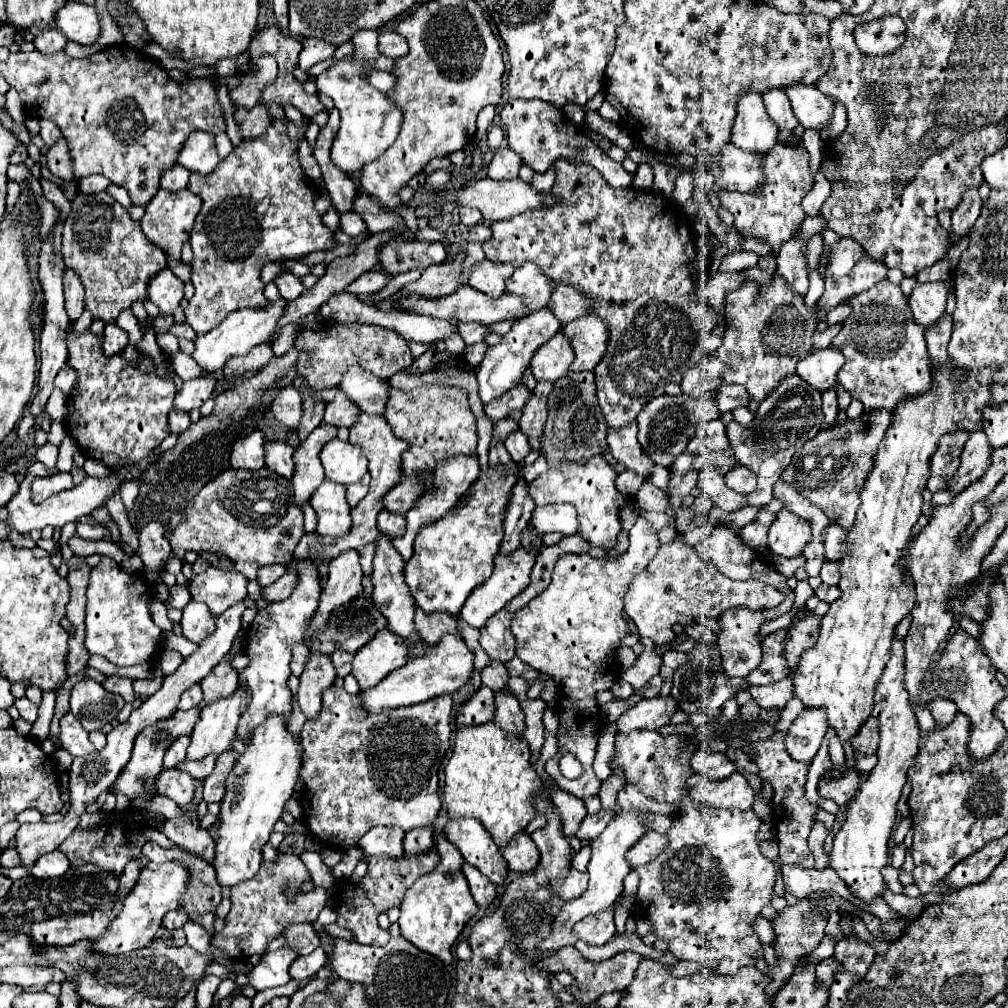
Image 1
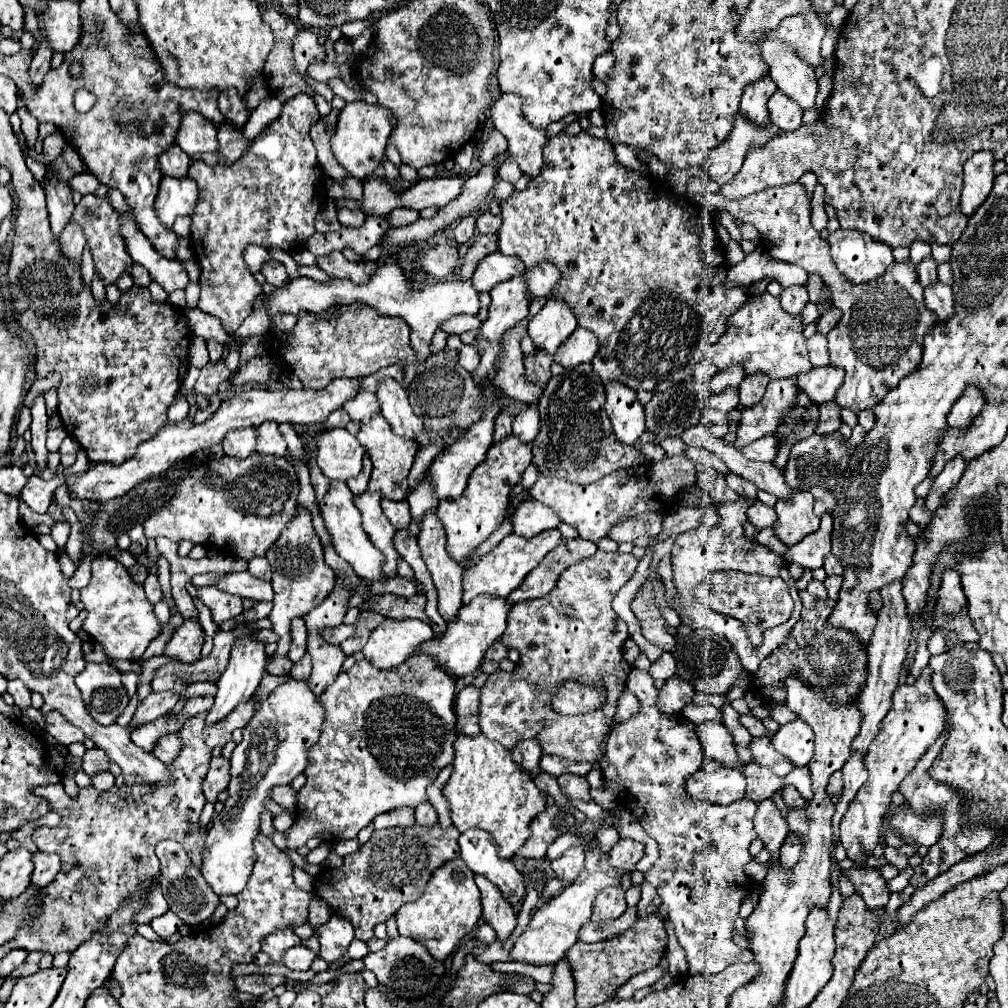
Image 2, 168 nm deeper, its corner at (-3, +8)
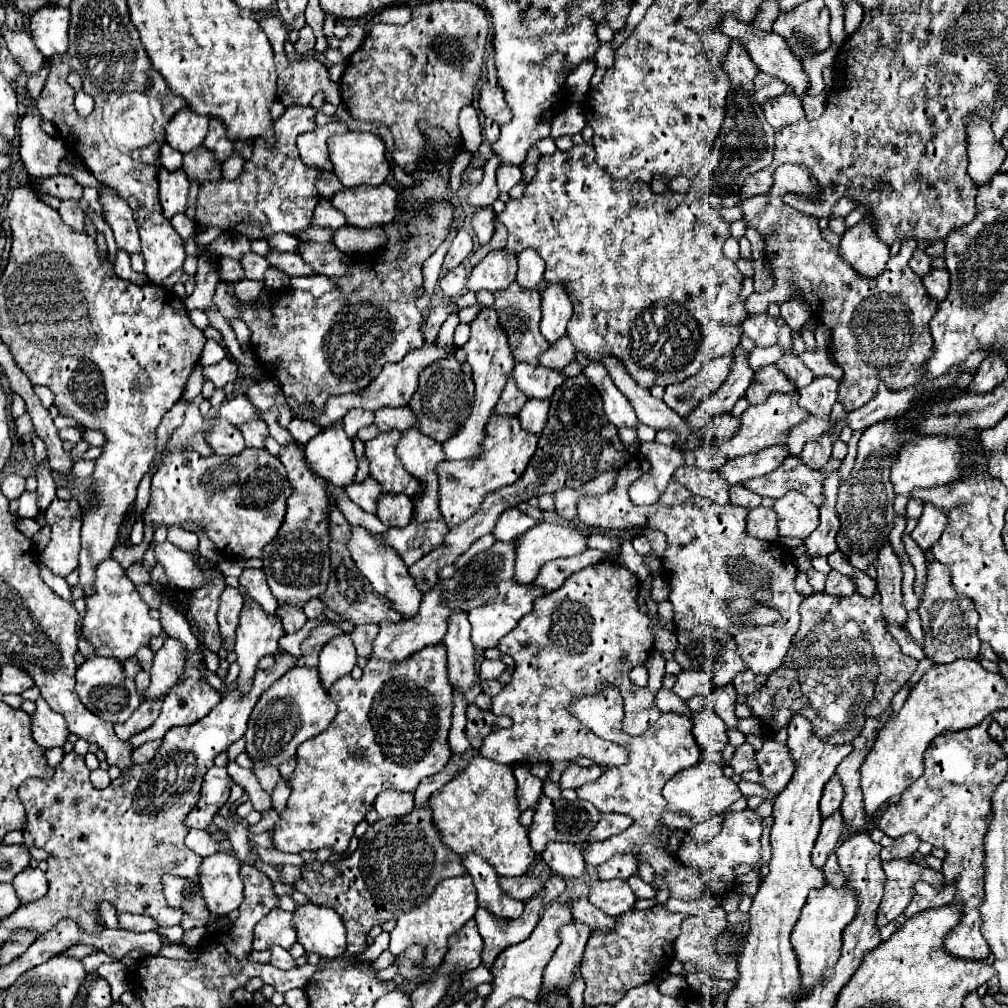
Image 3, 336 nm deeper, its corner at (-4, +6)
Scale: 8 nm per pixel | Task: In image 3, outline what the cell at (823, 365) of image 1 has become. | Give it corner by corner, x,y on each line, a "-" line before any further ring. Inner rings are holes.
817,377
805,389
799,389
799,405
811,415
829,415
833,403
837,401
839,383
831,377

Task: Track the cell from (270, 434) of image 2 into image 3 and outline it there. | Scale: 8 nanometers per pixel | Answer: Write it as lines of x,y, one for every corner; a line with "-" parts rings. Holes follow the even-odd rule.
253,417
253,419
249,419
247,423
243,423
243,425
239,427
239,431
243,433
247,447
263,447
265,437
269,435
267,425
265,425
259,417

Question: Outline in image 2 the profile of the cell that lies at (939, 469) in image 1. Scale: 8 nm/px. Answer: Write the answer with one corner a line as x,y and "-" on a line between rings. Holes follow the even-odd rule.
966,389
966,393
950,409
948,425
964,433
968,425
972,425
972,419
976,417
976,413
980,413
982,405
984,405
984,393
980,393
978,389

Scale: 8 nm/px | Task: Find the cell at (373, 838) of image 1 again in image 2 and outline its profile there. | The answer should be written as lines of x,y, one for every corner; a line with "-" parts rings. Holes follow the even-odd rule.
398,809
396,813
382,813
372,821
374,829
388,829
388,827
408,827
414,823
414,809

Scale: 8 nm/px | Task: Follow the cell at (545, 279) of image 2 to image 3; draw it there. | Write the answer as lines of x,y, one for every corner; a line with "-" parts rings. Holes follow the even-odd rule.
525,249
519,255
519,271
517,271
517,281
521,283
521,287
531,289
535,287
541,279
543,279
543,271
545,271
545,261
537,255
537,251
533,249

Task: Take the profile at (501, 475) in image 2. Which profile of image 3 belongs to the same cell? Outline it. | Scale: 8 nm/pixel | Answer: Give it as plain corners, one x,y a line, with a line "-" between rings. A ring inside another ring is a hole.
493,415
485,425
481,455
473,459
463,459
463,461
441,461
437,465
439,509
445,523
449,527
455,527
457,523
469,519
477,511
477,507
481,505
487,493
515,483
523,475
529,459
533,457
537,449
537,441
539,441
539,435
533,435
521,429
519,417

